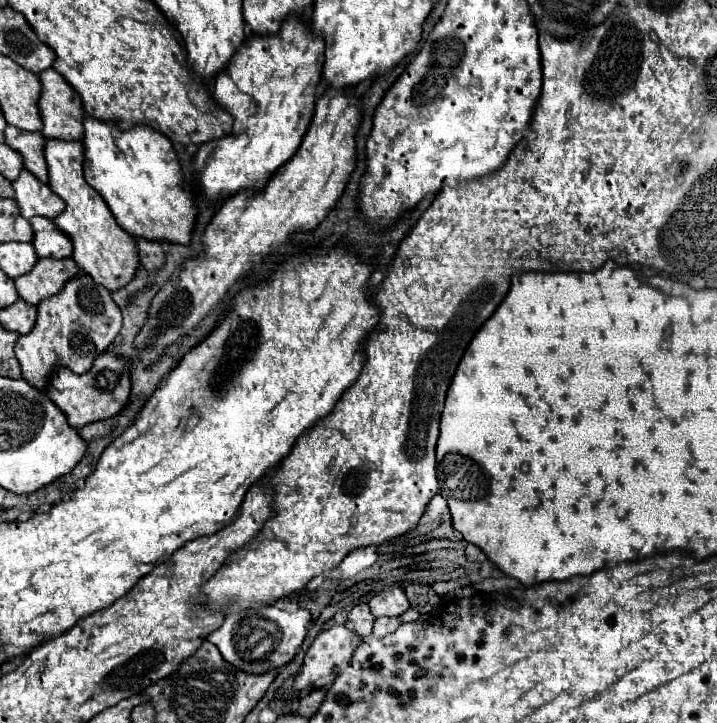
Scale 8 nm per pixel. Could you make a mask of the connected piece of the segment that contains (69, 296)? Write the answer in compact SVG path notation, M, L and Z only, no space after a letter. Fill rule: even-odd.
M80 274L66 282L64 290L42 300L38 304L36 326L18 338L16 358L22 366L22 378L36 390L44 390L52 372L68 368L74 374L84 374L92 368L92 362L112 344L122 328L122 314L112 294L94 284L88 274Z

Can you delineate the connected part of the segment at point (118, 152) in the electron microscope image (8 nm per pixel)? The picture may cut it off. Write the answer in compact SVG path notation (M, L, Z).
M96 118L84 120L84 160L85 180L110 206L116 222L132 236L142 236L146 240L166 240L172 244L188 246L192 238L192 224L196 224L198 208L194 206L195 193L192 183L182 179L182 170L172 142L146 126L134 126L128 132L116 128L116 124L102 122Z

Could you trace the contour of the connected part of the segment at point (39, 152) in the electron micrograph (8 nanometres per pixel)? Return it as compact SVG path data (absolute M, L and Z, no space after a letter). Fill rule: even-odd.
M8 126L6 144L24 156L26 170L30 170L42 184L48 184L46 158L44 158L46 138L42 132L26 132L16 126Z

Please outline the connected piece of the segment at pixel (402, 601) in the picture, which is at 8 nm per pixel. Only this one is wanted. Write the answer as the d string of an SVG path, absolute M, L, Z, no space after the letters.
M392 586L374 596L370 602L370 610L380 618L380 616L400 616L410 608L410 602L406 598L404 588Z

